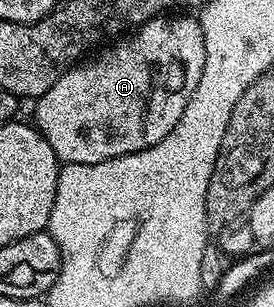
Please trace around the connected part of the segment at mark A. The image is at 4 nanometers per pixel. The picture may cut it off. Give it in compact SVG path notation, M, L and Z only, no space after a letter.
M173 16L152 18L149 22L136 27L132 33L125 36L130 36L130 38L122 37L120 39L122 42L118 46L113 46L110 50L102 49L100 52L97 52L102 52L102 54L94 53L92 56L78 62L77 65L69 67L68 72L63 76L59 76L59 80L55 80L55 84L51 84L51 88L47 88L47 92L43 92L40 98L36 99L34 106L37 107L33 110L34 119L32 118L32 121L35 123L37 131L47 140L47 144L51 144L58 163L99 164L103 160L127 156L131 152L139 152L143 148L151 148L155 144L159 144L159 140L163 140L163 136L167 136L167 132L171 132L171 128L175 128L175 124L179 124L179 116L183 116L183 108L187 108L187 100L191 100L191 92L195 92L195 84L199 84L199 76L203 76L205 45L203 44L203 28L196 17L169 17Z

